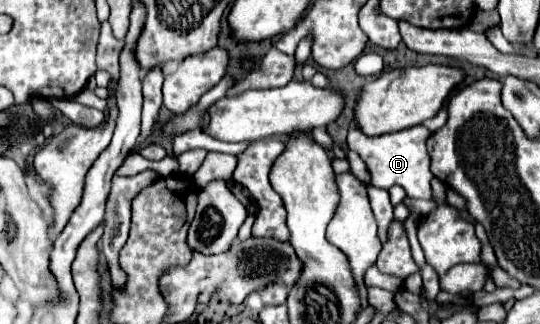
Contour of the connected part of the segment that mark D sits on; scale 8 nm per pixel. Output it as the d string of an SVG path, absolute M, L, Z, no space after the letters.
M417 125L417 129L405 129L401 133L385 133L381 137L365 137L361 129L353 127L349 129L347 145L365 161L371 173L371 183L375 187L389 189L391 185L401 185L407 195L431 201L433 174L430 171L431 158L426 146L427 137L429 131L423 125Z

